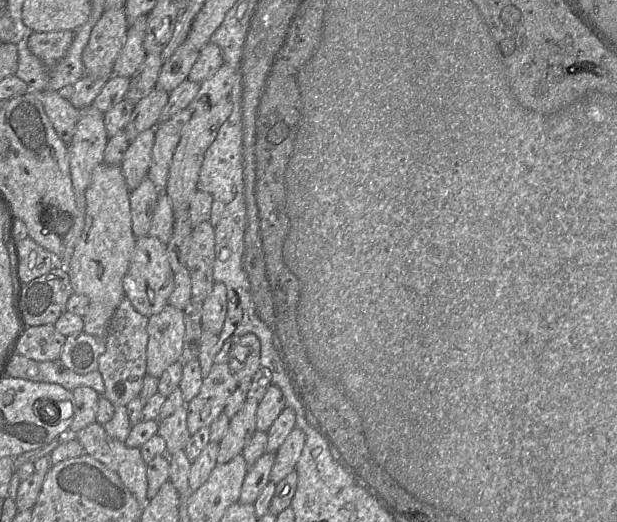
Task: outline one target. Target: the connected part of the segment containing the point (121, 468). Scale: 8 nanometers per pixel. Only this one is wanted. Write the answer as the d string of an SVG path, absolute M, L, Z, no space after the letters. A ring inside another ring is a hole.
M98 422L70 434L81 443L88 455L119 475L140 505L146 504L147 464L142 458L140 448L128 447L125 442L110 437L104 426Z

